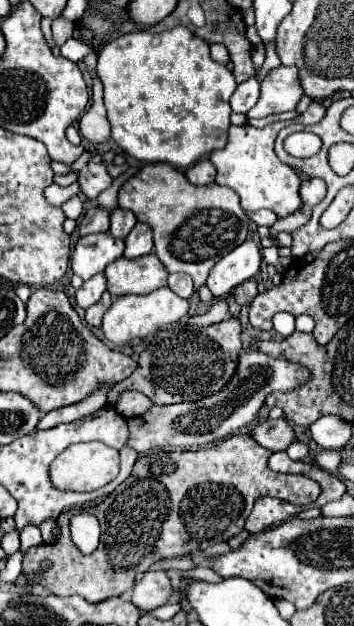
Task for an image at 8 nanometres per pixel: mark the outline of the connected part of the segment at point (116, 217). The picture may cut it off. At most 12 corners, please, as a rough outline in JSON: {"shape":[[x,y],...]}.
{"shape":[[114,208],[110,212],[110,234],[126,238],[136,224],[130,210]]}

